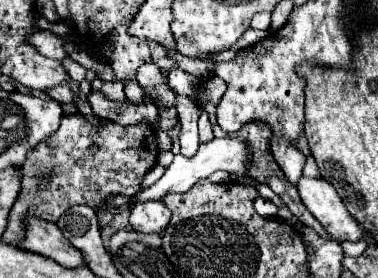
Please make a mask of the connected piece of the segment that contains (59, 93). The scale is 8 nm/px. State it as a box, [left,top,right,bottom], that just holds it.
[46,82,76,104]

